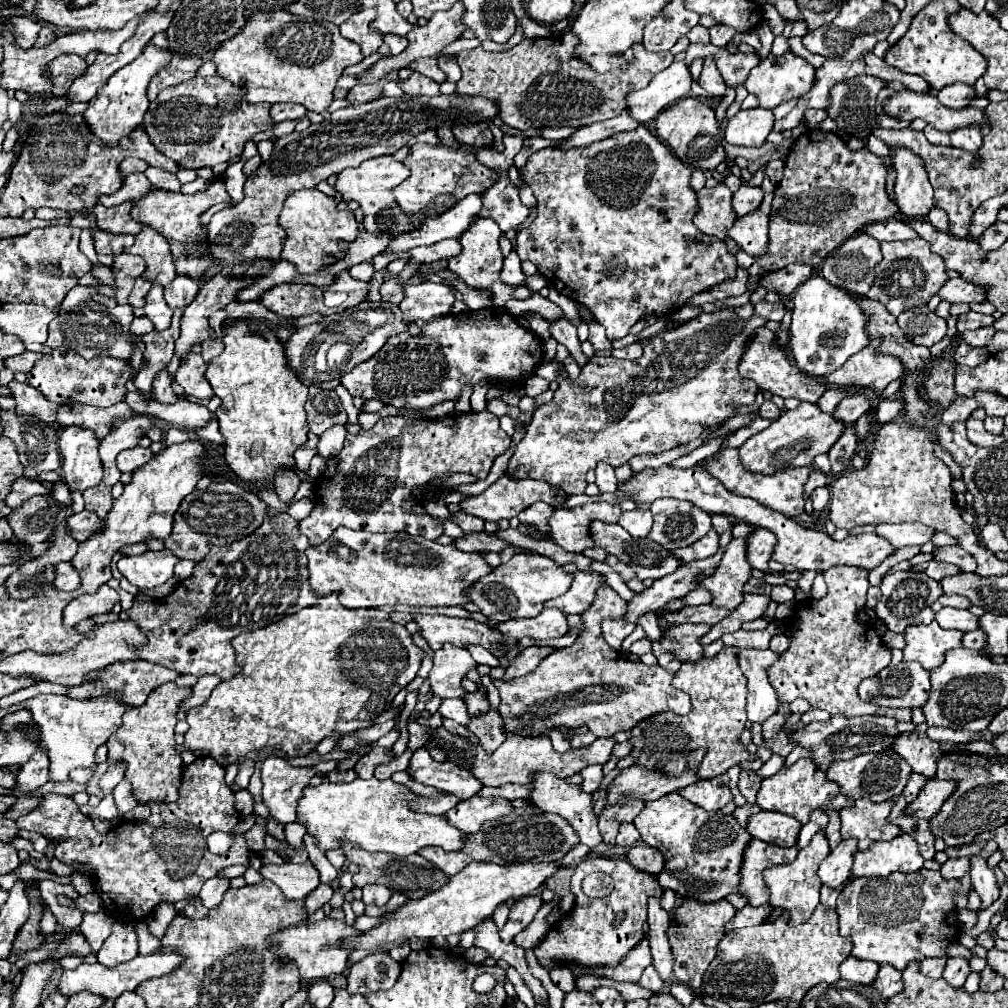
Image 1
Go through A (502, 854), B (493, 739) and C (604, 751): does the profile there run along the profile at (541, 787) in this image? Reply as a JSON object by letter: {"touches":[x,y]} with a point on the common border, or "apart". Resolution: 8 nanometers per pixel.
{"A":{"touches":[557,814]},"B":"apart","C":{"touches":[549,772]}}

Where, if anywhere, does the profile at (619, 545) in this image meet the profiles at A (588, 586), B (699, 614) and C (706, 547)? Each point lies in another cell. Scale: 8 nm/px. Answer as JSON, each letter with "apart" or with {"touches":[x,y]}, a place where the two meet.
{"A":"apart","B":"apart","C":{"touches":[677,556]}}

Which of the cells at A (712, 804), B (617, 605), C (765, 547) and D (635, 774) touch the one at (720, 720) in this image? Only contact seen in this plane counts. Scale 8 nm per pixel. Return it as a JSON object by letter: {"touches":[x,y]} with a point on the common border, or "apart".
{"A":{"touches":[714,776]},"B":{"touches":[670,711]},"C":"apart","D":{"touches":[686,764]}}

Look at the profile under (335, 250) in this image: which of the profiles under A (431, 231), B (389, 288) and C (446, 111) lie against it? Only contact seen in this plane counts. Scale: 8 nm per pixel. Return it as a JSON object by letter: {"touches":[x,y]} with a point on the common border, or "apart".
{"A":"apart","B":"apart","C":{"touches":[281,211]}}

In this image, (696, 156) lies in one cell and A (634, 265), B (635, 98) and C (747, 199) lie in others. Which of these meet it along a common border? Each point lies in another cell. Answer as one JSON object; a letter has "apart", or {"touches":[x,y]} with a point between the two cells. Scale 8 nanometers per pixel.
{"A":{"touches":[672,151]},"B":{"touches":[671,105]},"C":"apart"}

